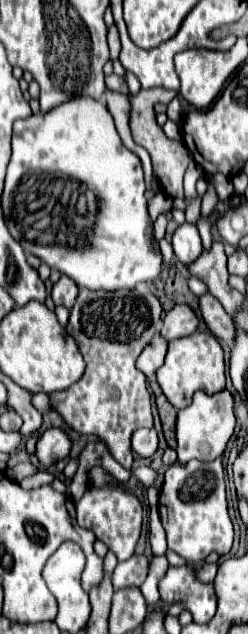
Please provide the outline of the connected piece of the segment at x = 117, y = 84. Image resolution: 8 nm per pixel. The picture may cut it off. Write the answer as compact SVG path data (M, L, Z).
M116 73L108 75L106 77L106 87L112 89L112 91L120 91L120 93L128 93L128 85L124 81L124 77L118 77Z

